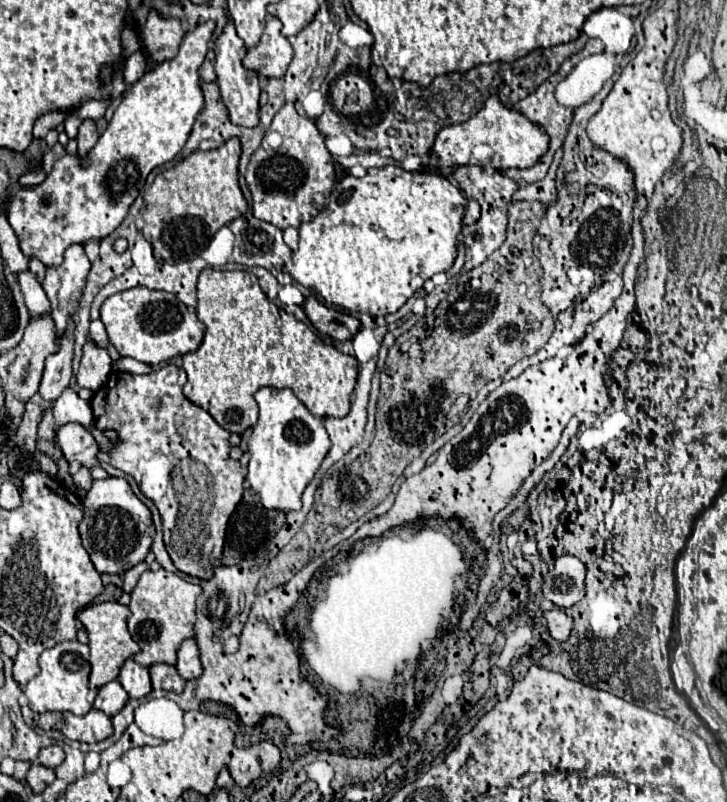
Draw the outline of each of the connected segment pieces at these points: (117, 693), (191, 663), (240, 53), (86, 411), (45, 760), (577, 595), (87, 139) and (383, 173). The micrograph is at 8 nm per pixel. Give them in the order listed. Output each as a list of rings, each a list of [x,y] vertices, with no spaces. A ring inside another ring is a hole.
[[[113,680],[113,682],[105,684],[103,688],[99,688],[99,694],[97,694],[97,698],[95,698],[93,708],[95,708],[95,710],[101,710],[101,712],[107,714],[109,718],[113,718],[113,716],[125,706],[127,700],[129,700],[129,696],[127,696],[127,692],[123,690],[123,686],[121,686],[117,680]]]
[[[185,640],[177,652],[177,672],[181,674],[181,678],[185,680],[193,680],[199,678],[203,674],[203,666],[201,666],[201,658],[199,658],[199,646],[195,640]]]
[[[227,16],[227,24],[223,28],[223,34],[215,40],[215,72],[217,72],[217,84],[221,88],[221,94],[223,94],[223,100],[227,104],[227,110],[231,114],[231,122],[233,124],[239,124],[239,126],[257,126],[259,124],[259,80],[257,80],[257,74],[253,70],[247,70],[241,62],[243,62],[243,56],[247,54],[245,50],[245,44],[243,40],[235,34],[235,26],[233,26],[233,20]],[[227,94],[239,94],[239,100],[237,102],[229,102],[227,100]]]
[[[67,386],[61,396],[53,402],[53,418],[55,430],[69,422],[93,422],[91,404],[77,396],[77,390]]]
[[[53,744],[53,746],[47,746],[47,748],[43,748],[43,750],[39,752],[37,762],[39,762],[41,766],[47,766],[47,768],[57,768],[57,766],[63,762],[63,758],[65,758],[63,748],[57,746],[57,744]]]
[[[571,554],[557,558],[555,568],[549,570],[543,582],[543,596],[555,606],[569,608],[583,598],[585,564]]]
[[[83,120],[83,122],[79,124],[79,134],[77,134],[79,154],[81,154],[81,158],[83,158],[83,166],[89,164],[89,162],[85,160],[85,156],[87,156],[87,152],[95,146],[97,138],[99,138],[99,132],[97,132],[97,128],[95,128],[95,122],[93,122],[93,120]]]
[[[391,164],[369,172],[363,178],[347,176],[335,184],[329,204],[311,222],[299,226],[301,240],[293,254],[289,274],[305,288],[319,294],[327,304],[359,314],[393,314],[423,286],[425,280],[453,266],[465,206],[465,194],[441,174],[413,174]]]

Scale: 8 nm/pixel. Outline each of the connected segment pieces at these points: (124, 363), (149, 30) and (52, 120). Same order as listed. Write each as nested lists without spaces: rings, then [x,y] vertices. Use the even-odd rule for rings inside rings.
[[[121,356],[119,360],[113,362],[113,370],[121,370],[121,372],[131,372],[131,374],[147,374],[151,372],[151,368],[139,360],[133,360],[133,358],[125,358]]]
[[[149,12],[147,24],[141,30],[143,52],[153,62],[171,60],[183,40],[183,28],[179,20],[161,18],[157,12]]]
[[[55,110],[55,112],[47,112],[47,114],[39,116],[37,122],[35,122],[35,128],[33,128],[33,136],[35,138],[45,138],[45,134],[51,128],[57,128],[63,120],[65,120],[65,112],[63,110]]]

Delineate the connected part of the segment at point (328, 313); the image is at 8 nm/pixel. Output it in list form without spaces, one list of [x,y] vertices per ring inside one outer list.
[[[309,296],[305,300],[303,310],[307,312],[311,324],[325,336],[329,336],[333,342],[341,344],[351,340],[359,328],[361,322],[357,318],[353,318],[351,314],[337,310],[337,308],[327,308],[323,302],[319,302],[315,296]]]

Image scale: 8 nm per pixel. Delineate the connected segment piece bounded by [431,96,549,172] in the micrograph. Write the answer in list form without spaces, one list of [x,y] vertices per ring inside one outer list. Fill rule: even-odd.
[[[491,96],[485,106],[469,120],[457,126],[447,126],[437,134],[433,146],[435,168],[459,168],[477,164],[473,158],[473,148],[477,144],[489,144],[493,150],[493,158],[485,168],[491,170],[507,170],[507,168],[531,168],[539,162],[539,158],[549,150],[549,136],[539,128],[539,124],[527,120],[523,112],[509,108],[499,100],[499,96]]]

